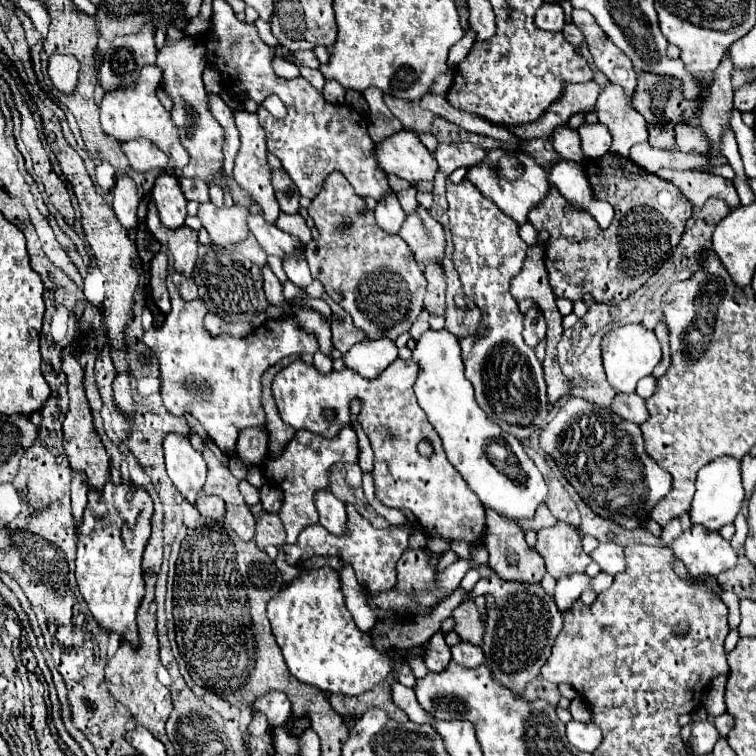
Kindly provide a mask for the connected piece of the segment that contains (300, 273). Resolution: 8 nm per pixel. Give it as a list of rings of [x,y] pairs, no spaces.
[[[286,257],[284,261],[284,271],[288,275],[288,279],[300,287],[300,289],[306,289],[310,283],[312,283],[312,275],[310,275],[310,269],[306,265],[306,259],[294,259],[294,257]]]

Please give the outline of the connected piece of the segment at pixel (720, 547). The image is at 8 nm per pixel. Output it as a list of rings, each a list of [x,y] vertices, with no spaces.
[[[692,525],[674,543],[672,551],[686,563],[694,579],[716,577],[738,563],[730,543],[716,531],[706,531],[702,525]]]

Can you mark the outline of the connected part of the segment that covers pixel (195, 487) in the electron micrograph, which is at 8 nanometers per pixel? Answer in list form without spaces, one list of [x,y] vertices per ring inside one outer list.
[[[168,435],[164,439],[164,455],[166,471],[174,487],[190,505],[196,505],[200,489],[206,481],[206,463],[202,455],[192,449],[188,437],[180,435]]]

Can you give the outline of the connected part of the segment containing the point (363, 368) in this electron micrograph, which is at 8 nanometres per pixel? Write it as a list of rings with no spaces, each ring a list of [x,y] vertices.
[[[364,339],[342,357],[346,367],[358,371],[366,379],[378,377],[396,359],[398,347],[390,339]]]

